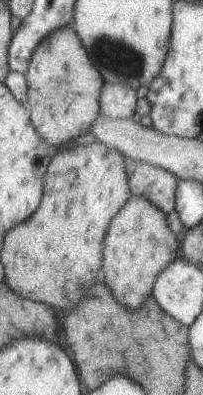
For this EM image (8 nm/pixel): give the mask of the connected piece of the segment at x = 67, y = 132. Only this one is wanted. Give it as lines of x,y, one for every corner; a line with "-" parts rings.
74,28
54,30
35,47
25,78
28,82
29,118
37,134
49,146
61,149
63,143
71,142
75,136
91,132
89,128
100,115
100,94
104,80

